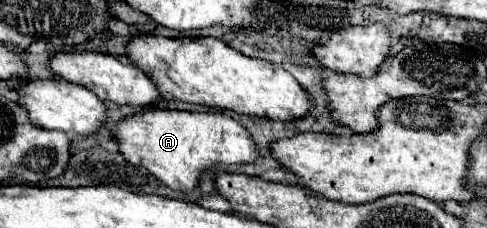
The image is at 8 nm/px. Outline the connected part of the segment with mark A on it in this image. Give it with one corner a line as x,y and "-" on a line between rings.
146,110
122,120
116,138
124,158
150,170
174,192
190,194
208,168
220,164
248,164
258,160
260,152
250,132
224,112
182,112
182,110

